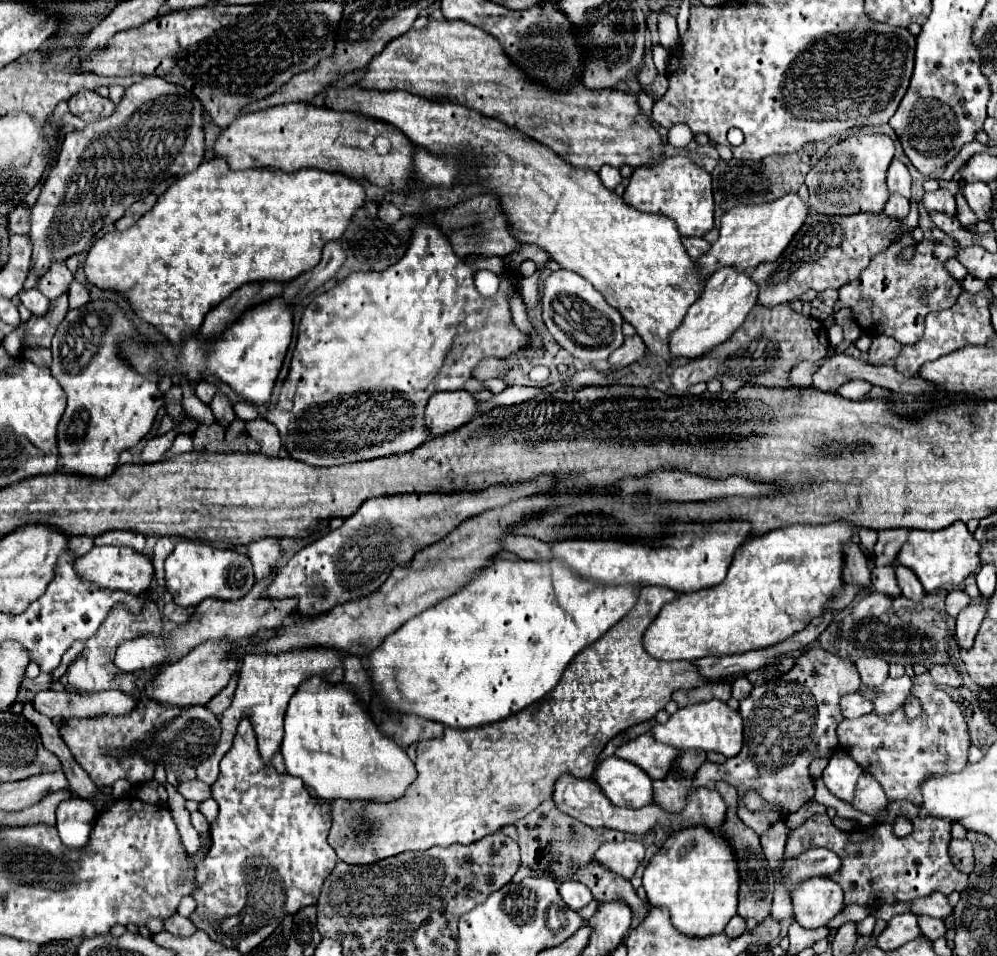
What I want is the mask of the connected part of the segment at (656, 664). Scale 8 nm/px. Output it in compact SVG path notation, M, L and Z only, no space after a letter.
M643 587L635 607L599 641L589 645L572 660L558 685L551 691L551 696L503 721L473 729L445 727L445 735L441 739L419 741L415 759L419 777L401 799L391 803L347 799L333 801L329 845L335 849L337 857L345 863L369 865L405 851L449 847L453 843L471 845L489 833L499 831L501 827L515 825L539 803L549 799L553 793L555 777L567 773L575 778L589 779L593 775L595 761L609 739L637 723L651 721L657 711L671 701L671 693L675 689L691 689L707 683L707 679L697 673L691 661L657 661L643 649L641 639L649 627L649 611L653 621L661 607L675 597L677 593L665 587Z

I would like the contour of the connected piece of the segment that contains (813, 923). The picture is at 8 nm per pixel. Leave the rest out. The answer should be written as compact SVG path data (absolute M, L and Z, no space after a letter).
M811 877L791 893L795 921L805 929L823 927L843 909L843 891L829 877Z

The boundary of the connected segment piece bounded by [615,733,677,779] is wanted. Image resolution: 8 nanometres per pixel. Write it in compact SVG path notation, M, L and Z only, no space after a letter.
M649 733L625 743L623 747L619 747L615 751L615 757L635 763L651 779L663 779L667 775L669 767L673 765L675 755L677 755L677 749L673 749L671 745L659 743Z

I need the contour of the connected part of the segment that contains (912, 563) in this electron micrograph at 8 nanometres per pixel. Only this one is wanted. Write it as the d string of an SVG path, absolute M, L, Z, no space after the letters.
M955 521L953 525L939 529L939 531L925 531L925 543L911 543L907 541L897 557L897 563L913 569L921 581L921 585L925 587L925 591L935 591L941 585L949 583L949 585L957 585L961 583L967 575L971 575L981 559L979 559L979 541L969 533L969 529L965 527L965 523Z

